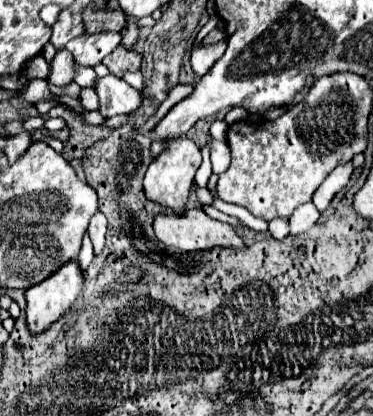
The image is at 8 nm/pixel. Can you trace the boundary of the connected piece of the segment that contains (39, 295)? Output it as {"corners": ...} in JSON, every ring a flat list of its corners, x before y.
{"corners":[[78,261,64,263,56,273,26,291,26,323,32,333,44,331,76,301,84,287,84,271]]}

